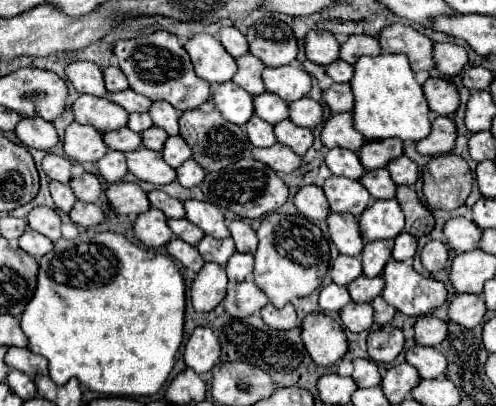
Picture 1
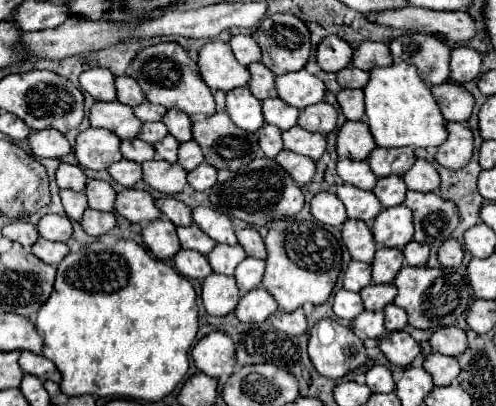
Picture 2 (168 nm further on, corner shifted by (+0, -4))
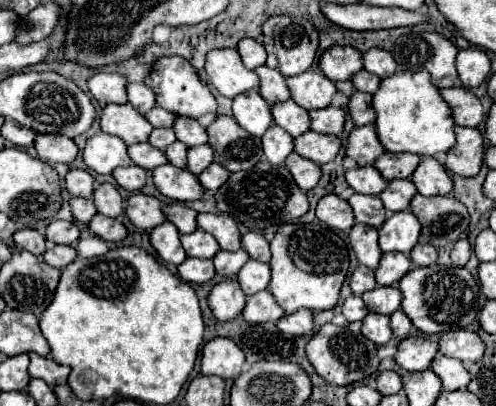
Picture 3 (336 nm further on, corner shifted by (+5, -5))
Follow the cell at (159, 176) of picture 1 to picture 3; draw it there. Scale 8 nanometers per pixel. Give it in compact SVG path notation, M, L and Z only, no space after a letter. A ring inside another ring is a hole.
M170 163L160 165L152 171L154 175L154 185L156 189L174 201L196 201L202 195L202 185L196 179L196 175L192 175L188 169L178 169Z

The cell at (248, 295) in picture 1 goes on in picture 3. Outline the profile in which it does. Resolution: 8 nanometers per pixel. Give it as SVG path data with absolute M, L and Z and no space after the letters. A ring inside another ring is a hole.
M260 291L248 297L246 307L242 311L242 317L248 323L266 323L266 321L278 321L278 317L282 317L284 311L280 309L280 305L274 301L274 297L268 291Z

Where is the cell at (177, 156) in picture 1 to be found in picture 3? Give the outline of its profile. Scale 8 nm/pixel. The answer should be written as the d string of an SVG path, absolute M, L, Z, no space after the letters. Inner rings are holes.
M200 145L200 147L190 147L188 149L188 169L198 175L202 173L202 169L206 169L212 163L212 149L208 145Z

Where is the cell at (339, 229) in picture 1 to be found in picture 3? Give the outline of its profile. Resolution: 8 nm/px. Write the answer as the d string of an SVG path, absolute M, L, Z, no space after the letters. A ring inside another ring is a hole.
M356 223L350 233L350 245L356 253L358 263L374 269L382 257L382 251L378 249L378 231L376 227L364 225L364 223Z

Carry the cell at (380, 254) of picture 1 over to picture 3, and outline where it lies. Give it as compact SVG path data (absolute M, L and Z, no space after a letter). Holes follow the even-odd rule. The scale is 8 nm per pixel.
M384 253L374 269L378 285L394 285L412 267L412 261L404 253Z

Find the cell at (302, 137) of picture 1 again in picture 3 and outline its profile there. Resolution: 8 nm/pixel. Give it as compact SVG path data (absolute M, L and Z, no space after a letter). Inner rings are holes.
M306 131L298 137L294 137L294 151L310 161L316 161L318 165L328 163L336 157L340 151L342 141L334 135L320 135L314 131Z

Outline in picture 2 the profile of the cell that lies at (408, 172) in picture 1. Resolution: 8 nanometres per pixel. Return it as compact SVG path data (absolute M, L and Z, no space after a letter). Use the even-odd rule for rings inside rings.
M417 160L415 168L411 168L403 180L407 188L415 192L435 192L441 184L441 176L429 160Z

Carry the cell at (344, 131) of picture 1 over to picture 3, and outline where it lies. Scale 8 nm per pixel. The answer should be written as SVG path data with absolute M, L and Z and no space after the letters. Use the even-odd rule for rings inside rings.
M374 125L356 127L348 135L346 157L354 159L358 165L372 165L382 153L384 149L378 145L378 137L374 137Z

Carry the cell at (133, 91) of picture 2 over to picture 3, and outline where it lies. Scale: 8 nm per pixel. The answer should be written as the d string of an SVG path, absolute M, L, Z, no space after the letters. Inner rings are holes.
M128 83L126 85L126 95L128 95L128 103L138 111L138 113L148 113L154 107L154 91L148 85L134 85Z

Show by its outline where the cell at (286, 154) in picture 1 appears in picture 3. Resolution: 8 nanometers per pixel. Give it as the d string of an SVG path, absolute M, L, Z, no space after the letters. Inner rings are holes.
M290 153L286 157L286 167L292 173L296 185L300 189L304 189L304 191L312 189L318 183L318 179L320 179L320 167L314 161L302 159L298 153Z

